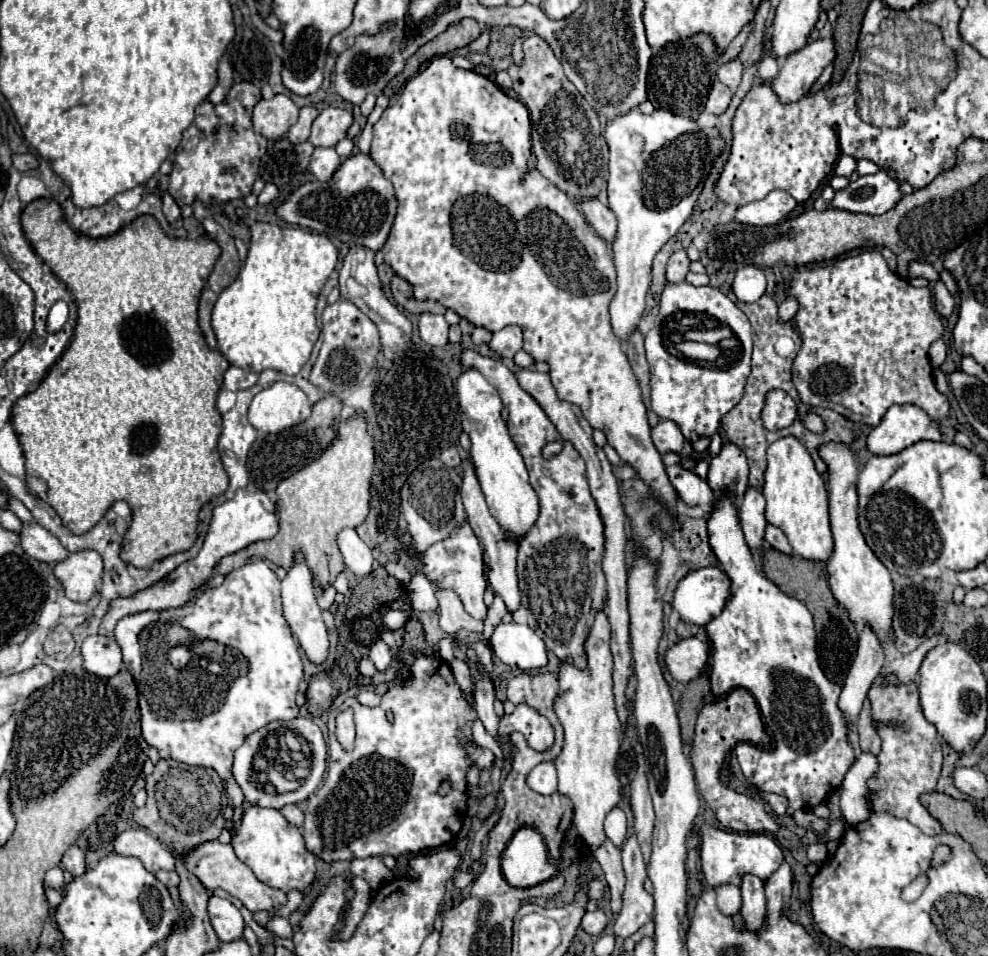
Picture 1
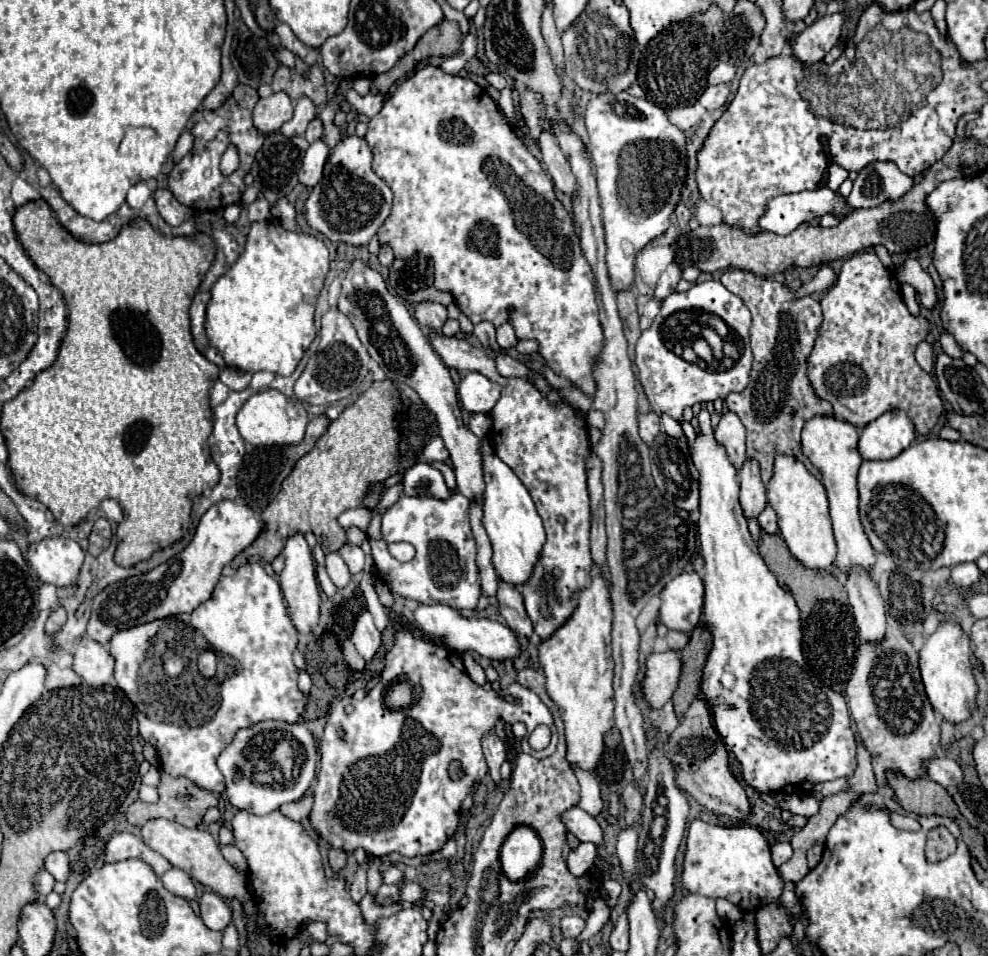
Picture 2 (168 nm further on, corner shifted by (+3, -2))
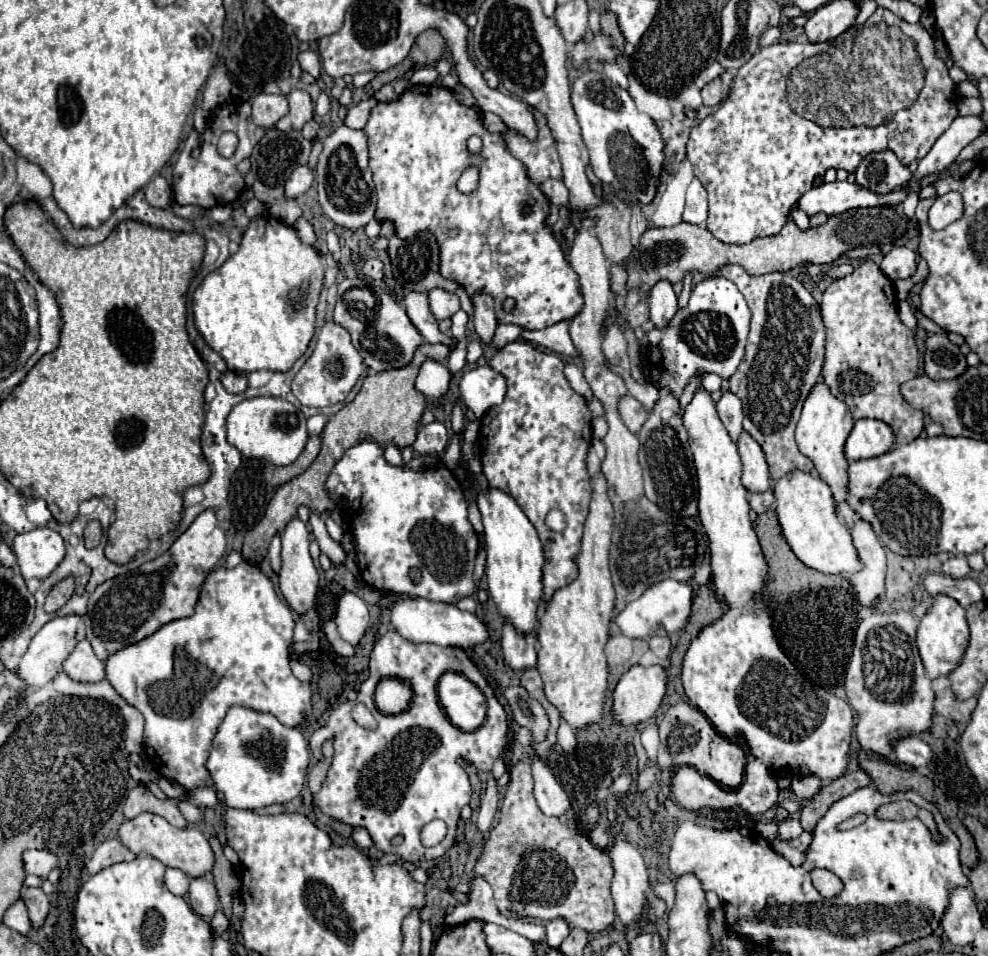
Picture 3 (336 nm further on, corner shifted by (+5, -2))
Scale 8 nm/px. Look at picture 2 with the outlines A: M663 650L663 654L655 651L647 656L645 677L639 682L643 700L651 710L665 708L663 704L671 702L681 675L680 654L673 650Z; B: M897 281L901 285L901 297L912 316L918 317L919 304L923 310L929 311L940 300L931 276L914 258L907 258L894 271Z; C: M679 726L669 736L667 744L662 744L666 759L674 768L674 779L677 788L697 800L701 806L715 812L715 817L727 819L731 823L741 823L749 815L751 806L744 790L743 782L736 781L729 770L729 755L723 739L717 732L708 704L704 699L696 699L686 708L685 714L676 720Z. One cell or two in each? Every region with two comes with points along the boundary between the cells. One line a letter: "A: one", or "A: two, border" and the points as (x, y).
A: one
B: two, border (901, 285), (908, 283), (914, 289), (917, 300), (920, 303)
C: one

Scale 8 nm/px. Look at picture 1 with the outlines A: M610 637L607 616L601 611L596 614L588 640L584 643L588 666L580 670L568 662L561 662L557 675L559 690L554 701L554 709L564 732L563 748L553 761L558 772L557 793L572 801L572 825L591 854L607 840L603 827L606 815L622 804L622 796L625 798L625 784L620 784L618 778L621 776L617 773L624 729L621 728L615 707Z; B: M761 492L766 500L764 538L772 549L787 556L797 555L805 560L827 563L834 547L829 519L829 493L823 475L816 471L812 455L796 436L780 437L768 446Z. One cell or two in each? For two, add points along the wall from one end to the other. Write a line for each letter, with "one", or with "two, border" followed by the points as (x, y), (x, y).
A: one
B: two, border (767, 523), (775, 525), (783, 533), (792, 548), (793, 554)

